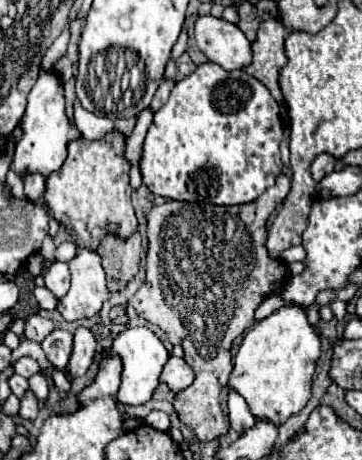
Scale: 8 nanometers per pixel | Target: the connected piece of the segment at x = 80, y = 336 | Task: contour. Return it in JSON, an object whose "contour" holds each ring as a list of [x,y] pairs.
{"contour":[[[79,327],[75,331],[75,339],[73,339],[73,353],[69,359],[69,365],[65,369],[65,375],[69,381],[73,381],[75,377],[85,375],[85,371],[89,369],[89,365],[93,363],[93,357],[97,353],[97,339],[95,335],[87,329],[87,327]]]}

